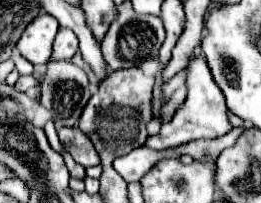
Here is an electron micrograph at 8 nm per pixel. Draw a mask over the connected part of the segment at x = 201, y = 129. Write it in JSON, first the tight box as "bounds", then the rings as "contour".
{"bounds":[145,54,233,150],"contour":[[[201,54],[189,56],[185,74],[187,74],[187,98],[185,98],[183,106],[175,112],[175,120],[171,120],[169,124],[163,124],[161,134],[147,138],[145,146],[149,146],[151,150],[165,150],[165,148],[179,146],[179,144],[185,144],[185,142],[191,142],[197,138],[217,138],[217,136],[227,134],[233,128],[227,120],[227,106],[225,106],[223,92],[213,82],[209,66]]]}

